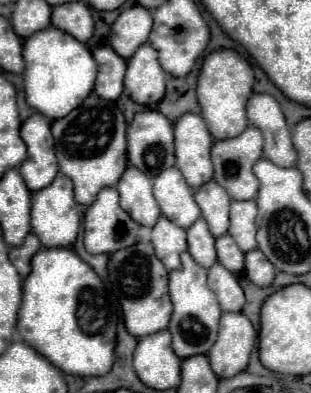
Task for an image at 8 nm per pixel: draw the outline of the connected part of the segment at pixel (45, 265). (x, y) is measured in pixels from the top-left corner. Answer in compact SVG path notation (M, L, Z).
M42 248L34 254L32 270L22 286L22 304L18 310L16 324L18 334L28 346L36 348L46 360L50 360L56 368L66 374L104 376L110 372L114 362L118 320L118 312L112 312L108 306L102 280L84 260L80 260L80 256L72 248Z

